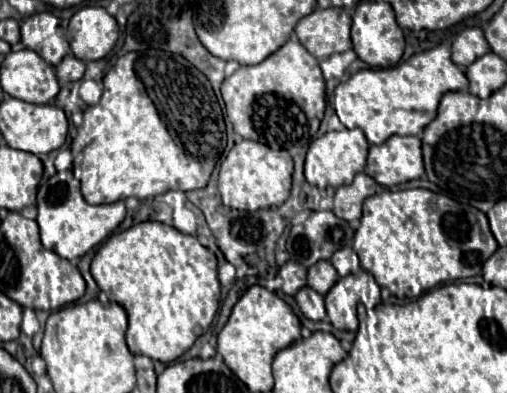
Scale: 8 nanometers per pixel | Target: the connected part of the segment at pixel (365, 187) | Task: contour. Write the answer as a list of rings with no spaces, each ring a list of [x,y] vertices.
[[[359,172],[351,184],[337,188],[333,214],[347,222],[361,218],[363,200],[375,192],[377,192],[377,182],[371,176]]]

